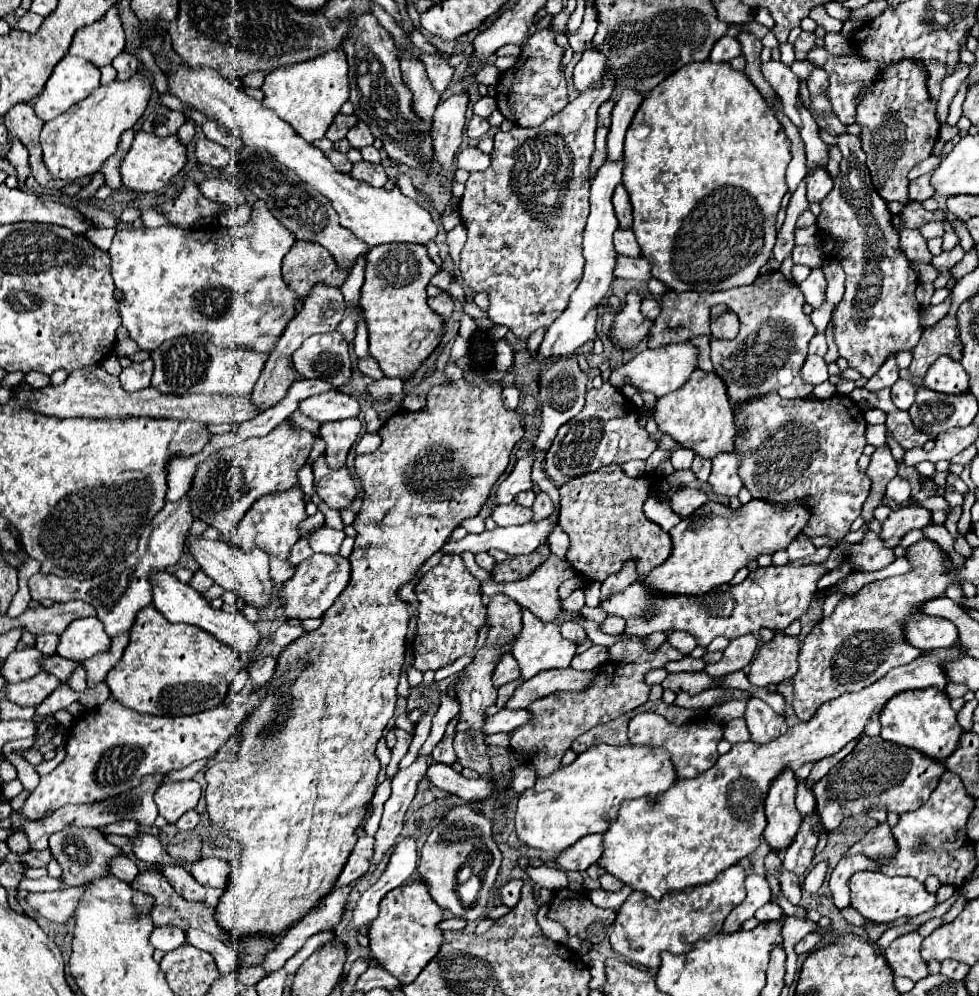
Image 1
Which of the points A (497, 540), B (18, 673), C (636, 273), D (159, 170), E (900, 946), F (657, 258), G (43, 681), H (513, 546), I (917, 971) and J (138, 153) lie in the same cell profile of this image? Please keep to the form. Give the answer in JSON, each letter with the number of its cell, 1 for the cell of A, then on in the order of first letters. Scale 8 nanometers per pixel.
{"A":1,"B":2,"C":3,"D":4,"E":5,"F":6,"G":7,"H":1,"I":5,"J":4}

